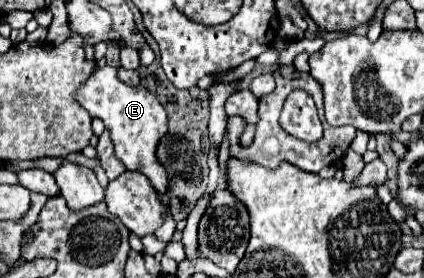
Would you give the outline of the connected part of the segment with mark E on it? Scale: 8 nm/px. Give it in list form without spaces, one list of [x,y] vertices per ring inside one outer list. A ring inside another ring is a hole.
[[[106,65],[106,67],[100,67],[94,75],[90,75],[88,81],[76,91],[76,101],[92,117],[100,117],[104,121],[104,125],[112,133],[116,157],[120,157],[120,161],[126,165],[128,171],[144,173],[150,179],[150,183],[154,185],[154,189],[162,195],[162,201],[168,205],[168,197],[164,195],[168,177],[164,173],[164,167],[156,159],[156,145],[162,139],[162,135],[166,135],[166,131],[168,131],[166,111],[158,103],[158,99],[142,85],[130,87],[130,85],[122,83],[116,77],[116,69]]]

